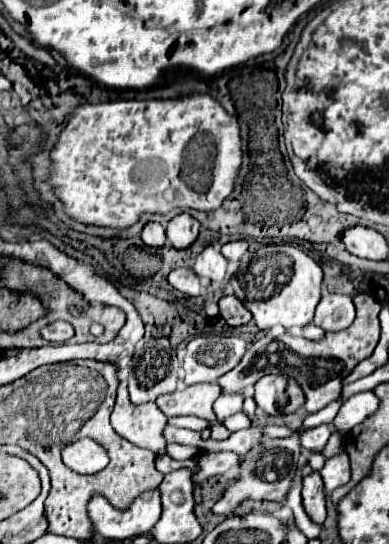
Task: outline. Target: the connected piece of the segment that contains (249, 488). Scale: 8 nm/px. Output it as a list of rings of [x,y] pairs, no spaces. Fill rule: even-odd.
[[[294,433],[292,436],[284,438],[284,440],[268,440],[260,446],[256,446],[248,456],[242,458],[242,464],[240,464],[240,478],[232,484],[228,484],[222,500],[218,500],[214,506],[212,506],[212,512],[214,514],[232,514],[232,510],[236,510],[244,500],[274,500],[274,502],[282,502],[290,490],[290,484],[292,484],[292,478],[294,478],[294,472],[298,467],[297,462],[300,456],[301,444],[300,436],[298,433]],[[290,453],[293,456],[292,466],[280,466],[282,464],[282,458],[288,458]]]

